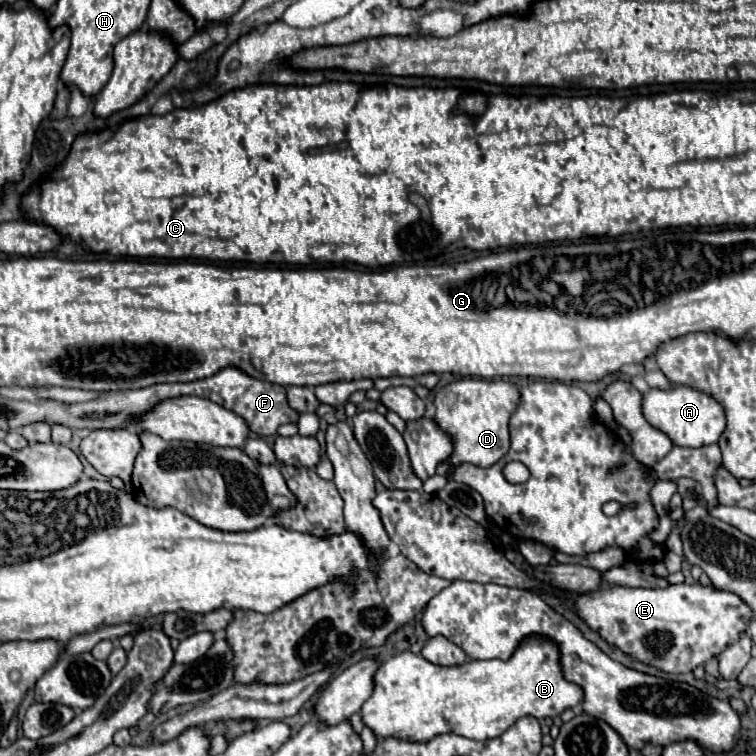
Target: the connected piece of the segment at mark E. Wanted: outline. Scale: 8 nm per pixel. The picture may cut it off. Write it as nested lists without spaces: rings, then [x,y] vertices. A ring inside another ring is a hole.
[[[672,585],[666,589],[632,589],[632,587],[600,587],[594,593],[588,595],[570,595],[576,603],[578,615],[588,623],[588,627],[602,635],[608,643],[620,647],[624,653],[630,653],[632,657],[654,665],[660,671],[666,673],[686,673],[694,671],[698,665],[708,663],[714,655],[724,651],[724,647],[732,641],[736,641],[742,633],[746,633],[748,619],[752,617],[750,609],[742,603],[740,597],[728,591],[718,591],[714,587],[702,587],[702,585]]]

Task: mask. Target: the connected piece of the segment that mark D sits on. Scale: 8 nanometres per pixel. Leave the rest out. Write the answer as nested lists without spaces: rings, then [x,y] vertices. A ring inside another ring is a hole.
[[[458,379],[448,385],[444,385],[436,397],[436,415],[434,421],[436,425],[450,433],[452,437],[452,455],[440,463],[436,469],[438,475],[446,475],[450,465],[460,465],[460,463],[472,463],[478,467],[490,467],[496,461],[500,461],[510,447],[508,439],[508,419],[512,411],[516,409],[516,403],[520,399],[520,393],[516,385],[506,383],[506,381],[484,381],[484,379]],[[452,391],[456,395],[456,403],[452,407],[446,407],[442,403],[442,393]]]

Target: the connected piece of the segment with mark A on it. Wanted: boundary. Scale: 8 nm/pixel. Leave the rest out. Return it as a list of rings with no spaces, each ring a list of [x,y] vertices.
[[[674,385],[668,391],[650,389],[648,393],[644,393],[644,419],[648,419],[652,427],[664,431],[678,447],[712,445],[720,439],[726,423],[724,409],[716,399],[684,385]]]

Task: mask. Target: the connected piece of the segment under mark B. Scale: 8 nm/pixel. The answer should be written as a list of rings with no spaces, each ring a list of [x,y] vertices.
[[[528,635],[520,641],[516,651],[506,661],[466,661],[464,665],[456,667],[440,667],[430,661],[426,661],[422,655],[404,651],[388,659],[378,671],[376,671],[376,687],[372,697],[364,703],[364,725],[372,727],[378,739],[386,737],[398,737],[398,739],[410,739],[410,741],[430,741],[434,735],[442,733],[442,725],[448,727],[448,731],[486,741],[492,737],[502,735],[508,727],[512,727],[520,717],[532,715],[536,719],[544,717],[556,717],[564,709],[572,709],[584,701],[584,691],[572,681],[566,681],[560,667],[560,649],[558,645],[542,635]]]

